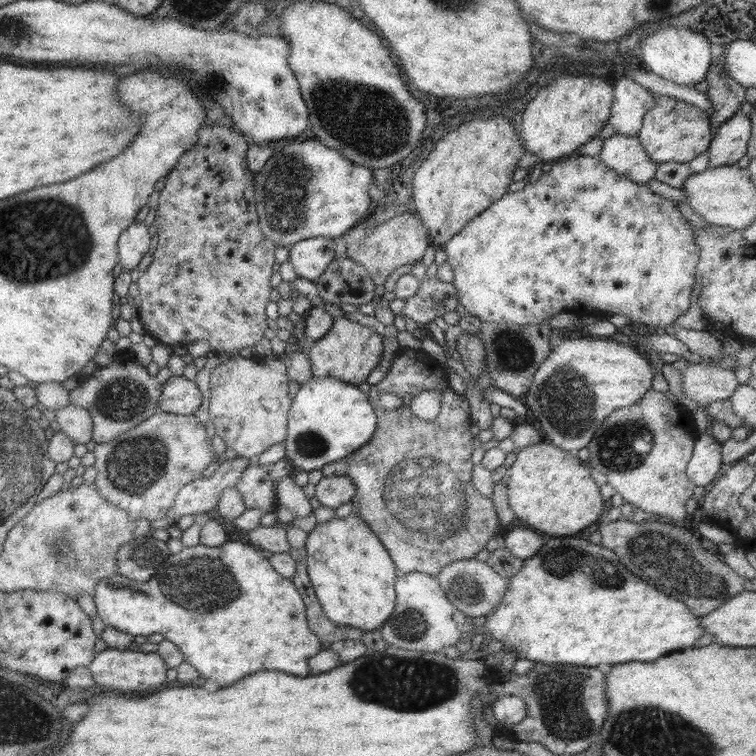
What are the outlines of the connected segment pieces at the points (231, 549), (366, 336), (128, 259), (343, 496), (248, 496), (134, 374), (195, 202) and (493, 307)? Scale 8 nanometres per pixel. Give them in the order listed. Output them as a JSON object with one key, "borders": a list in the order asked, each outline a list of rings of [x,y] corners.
{"borders":[[[[226,541],[223,545],[211,547],[205,544],[197,544],[196,546],[184,547],[181,552],[171,554],[152,575],[150,580],[146,582],[138,582],[137,580],[128,578],[127,576],[117,574],[110,578],[103,578],[97,585],[93,594],[95,606],[97,607],[97,616],[106,622],[107,626],[111,626],[119,632],[126,633],[132,637],[136,636],[151,636],[152,634],[162,634],[165,639],[173,642],[185,656],[185,661],[194,666],[195,670],[201,674],[205,679],[210,678],[214,682],[218,682],[222,688],[224,686],[232,686],[238,680],[246,678],[249,674],[256,673],[258,670],[278,670],[282,673],[293,674],[294,676],[305,677],[310,675],[309,660],[316,656],[322,649],[321,640],[318,636],[310,630],[308,618],[306,616],[306,606],[302,595],[298,592],[295,584],[287,579],[285,576],[278,574],[271,565],[269,558],[262,555],[260,548],[252,546],[252,544],[245,544],[241,541]]],[[[345,316],[334,317],[332,328],[310,347],[309,359],[313,376],[333,376],[355,385],[368,380],[368,376],[382,359],[382,337],[367,323],[363,325],[361,321],[354,322]]],[[[134,221],[120,235],[118,243],[118,263],[123,271],[132,272],[137,269],[143,256],[150,248],[151,235],[144,221]]],[[[346,475],[322,477],[316,485],[316,498],[322,506],[336,510],[342,504],[351,501],[356,492],[354,481]]],[[[253,461],[239,478],[237,491],[243,496],[246,508],[259,508],[262,512],[274,510],[275,481],[270,478],[267,467]]],[[[122,360],[99,366],[92,378],[70,391],[70,404],[84,408],[93,420],[93,441],[104,444],[132,430],[141,422],[160,412],[158,403],[163,383],[156,375],[150,375],[146,366],[136,361]]],[[[224,122],[224,123],[220,124],[220,126],[206,126],[205,125],[204,127],[202,127],[202,129],[200,129],[200,131],[198,131],[198,141],[196,141],[196,143],[194,144],[194,147],[192,147],[192,149],[188,150],[182,156],[182,158],[180,158],[180,161],[178,162],[178,164],[176,164],[176,166],[174,166],[174,168],[172,168],[172,171],[170,171],[170,175],[168,175],[166,177],[166,183],[165,183],[164,189],[160,192],[160,200],[159,200],[159,204],[158,204],[158,207],[156,210],[156,218],[155,218],[155,223],[159,226],[159,233],[158,233],[159,243],[157,245],[156,251],[153,253],[154,260],[153,260],[152,264],[150,264],[150,266],[148,266],[148,270],[146,270],[146,272],[142,272],[141,275],[136,280],[136,283],[139,286],[139,296],[136,301],[137,310],[135,313],[137,314],[138,318],[140,319],[140,322],[143,325],[143,328],[145,330],[147,330],[149,332],[148,334],[152,335],[153,338],[158,343],[169,344],[171,346],[174,346],[175,344],[178,344],[178,342],[182,342],[182,343],[186,342],[188,344],[188,343],[196,342],[198,340],[208,340],[208,342],[210,342],[211,351],[217,352],[222,357],[228,357],[231,355],[238,355],[239,350],[241,348],[244,348],[246,346],[254,346],[254,344],[256,344],[256,342],[258,342],[262,337],[264,337],[264,331],[268,328],[268,323],[266,322],[268,317],[266,316],[265,308],[266,308],[266,304],[268,304],[268,302],[270,302],[270,291],[272,289],[271,278],[272,278],[272,274],[275,274],[275,271],[278,267],[278,263],[276,262],[276,258],[274,257],[274,250],[276,250],[277,244],[273,240],[270,240],[262,232],[262,229],[260,228],[260,225],[259,225],[259,215],[257,212],[257,207],[255,206],[255,202],[254,202],[255,174],[252,173],[252,171],[250,171],[247,166],[247,150],[251,143],[250,139],[248,138],[248,136],[243,135],[242,133],[234,130],[234,128],[232,128],[230,124],[228,124],[228,126],[230,126],[230,128],[224,128],[224,124],[227,124],[227,123]]],[[[578,156],[557,160],[550,172],[543,173],[535,184],[526,181],[522,190],[504,194],[478,217],[473,218],[458,234],[455,234],[445,245],[447,262],[454,271],[453,285],[457,290],[460,304],[466,312],[477,316],[484,322],[510,322],[518,325],[544,324],[559,312],[571,311],[577,314],[592,314],[599,310],[602,314],[623,314],[635,324],[644,323],[655,327],[667,327],[687,312],[690,308],[690,293],[696,284],[697,265],[701,250],[695,239],[695,227],[676,208],[676,203],[660,194],[654,194],[649,186],[632,182],[607,168],[598,157]]]]}

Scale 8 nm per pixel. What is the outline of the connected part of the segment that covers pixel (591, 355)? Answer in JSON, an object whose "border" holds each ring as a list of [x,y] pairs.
{"border":[[[580,338],[556,344],[535,372],[523,401],[552,444],[577,452],[589,446],[592,436],[588,432],[595,432],[610,412],[636,404],[651,389],[655,374],[643,354],[612,338]]]}

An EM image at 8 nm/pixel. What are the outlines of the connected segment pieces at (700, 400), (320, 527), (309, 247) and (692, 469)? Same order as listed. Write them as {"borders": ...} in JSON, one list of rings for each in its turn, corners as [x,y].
{"borders":[[[[687,365],[683,370],[684,394],[699,406],[707,406],[717,400],[729,399],[742,381],[734,370],[704,365]]],[[[350,514],[318,523],[307,537],[305,550],[307,573],[323,614],[339,625],[350,625],[364,632],[380,630],[396,607],[398,570],[366,521]]],[[[305,238],[289,248],[289,262],[297,276],[313,283],[335,260],[338,241],[331,238]]],[[[699,433],[692,458],[687,464],[688,478],[695,486],[708,488],[723,463],[722,443],[712,435]]]]}

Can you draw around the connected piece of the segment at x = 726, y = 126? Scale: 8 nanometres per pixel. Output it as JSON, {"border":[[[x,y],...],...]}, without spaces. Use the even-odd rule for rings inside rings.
{"border":[[[741,112],[723,122],[720,128],[715,130],[707,150],[710,168],[737,165],[747,155],[748,144],[752,138],[751,130],[750,117],[742,115]]]}

